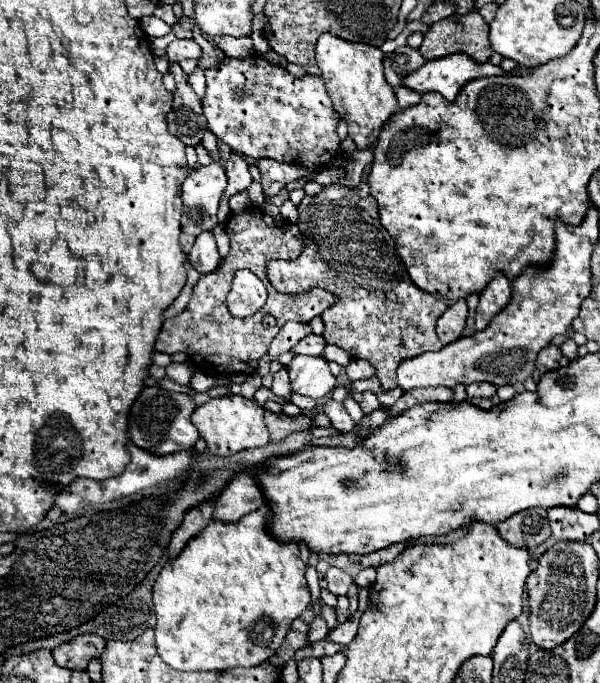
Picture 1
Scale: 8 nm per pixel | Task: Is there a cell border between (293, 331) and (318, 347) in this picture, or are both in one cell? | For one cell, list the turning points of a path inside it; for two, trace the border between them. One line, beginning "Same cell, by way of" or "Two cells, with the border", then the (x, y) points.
Two cells, with the border (291, 350), (298, 342), (300, 342), (300, 340), (303, 340), (304, 338), (306, 338), (306, 336), (309, 336), (311, 333), (313, 333)

